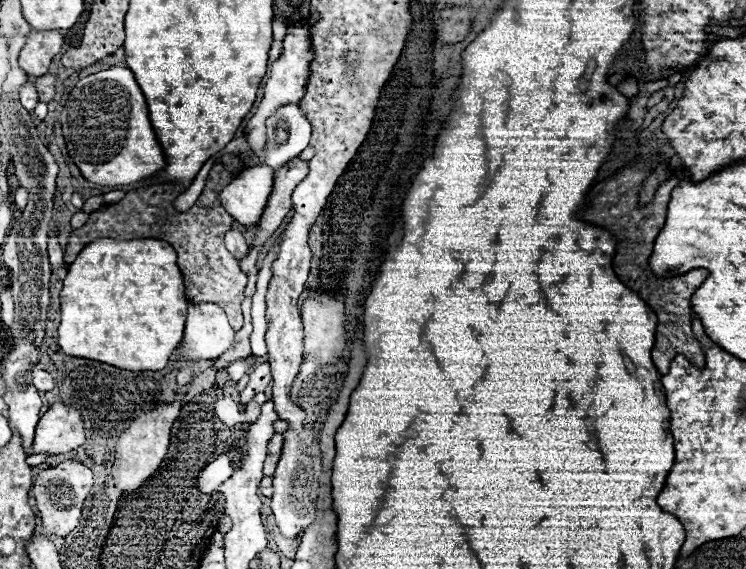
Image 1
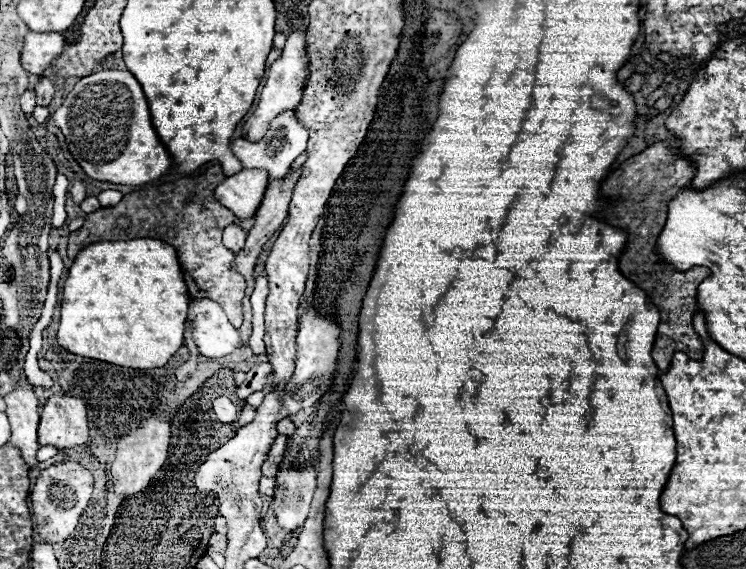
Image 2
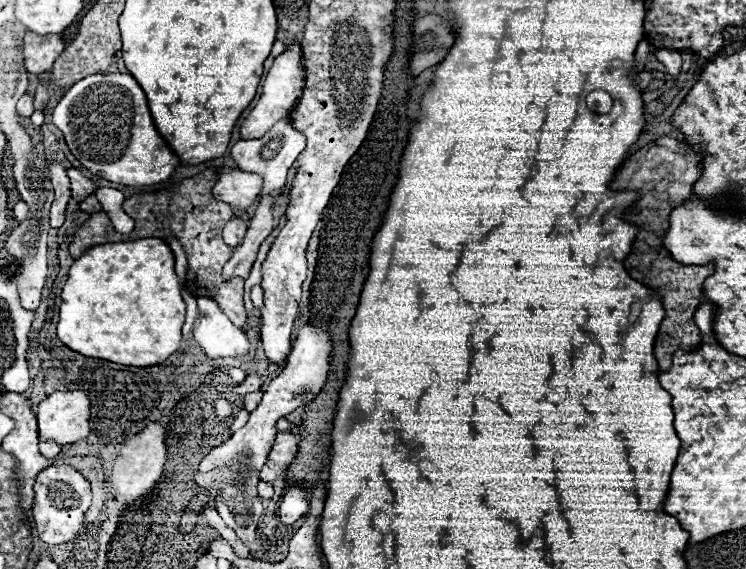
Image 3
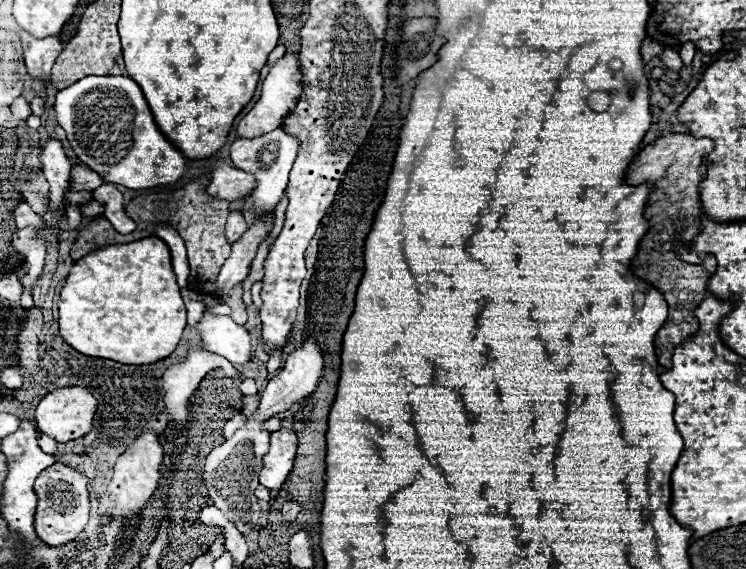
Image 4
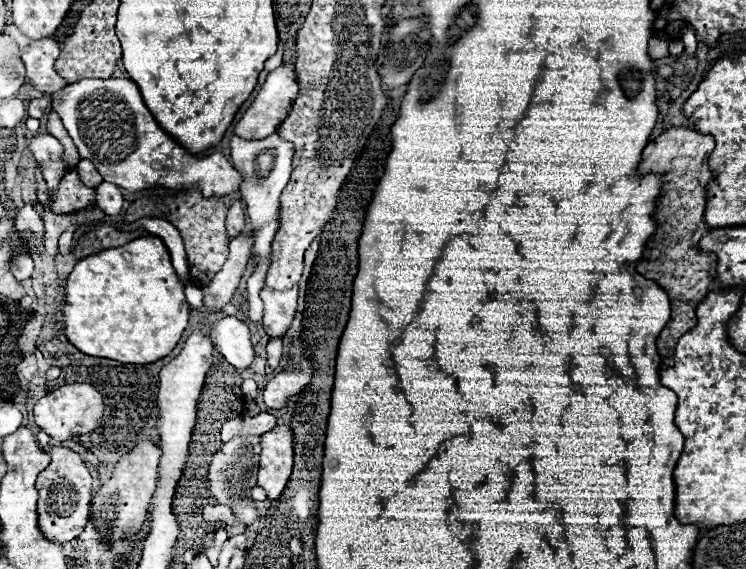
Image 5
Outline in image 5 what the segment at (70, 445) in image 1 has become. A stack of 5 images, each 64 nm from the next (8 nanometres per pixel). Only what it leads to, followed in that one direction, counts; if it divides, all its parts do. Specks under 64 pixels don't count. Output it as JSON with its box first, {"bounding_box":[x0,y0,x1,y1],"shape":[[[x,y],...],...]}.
{"bounding_box":[34,382,104,440],"shape":[[[82,382],[60,386],[58,390],[40,398],[34,406],[36,424],[56,440],[70,440],[72,434],[86,434],[96,430],[102,414],[104,414],[102,394],[92,384],[82,384]]]}

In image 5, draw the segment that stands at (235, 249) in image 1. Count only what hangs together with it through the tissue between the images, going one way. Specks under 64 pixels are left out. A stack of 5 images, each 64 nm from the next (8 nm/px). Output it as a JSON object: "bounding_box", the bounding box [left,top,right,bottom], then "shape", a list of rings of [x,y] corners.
{"bounding_box":[226,198,244,238],"shape":[[[234,198],[232,206],[228,208],[226,230],[228,230],[230,238],[236,238],[244,230],[244,204],[240,198]]]}

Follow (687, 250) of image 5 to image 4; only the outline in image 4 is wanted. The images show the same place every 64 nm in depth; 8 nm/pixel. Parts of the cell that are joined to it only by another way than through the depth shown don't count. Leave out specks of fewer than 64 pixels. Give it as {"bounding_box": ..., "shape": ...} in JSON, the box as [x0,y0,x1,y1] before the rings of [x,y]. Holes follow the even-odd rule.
{"bounding_box":[624,134,716,368],"shape":[[[668,134],[658,138],[656,142],[648,144],[630,164],[628,174],[624,178],[626,184],[650,184],[652,194],[646,202],[644,218],[648,220],[650,228],[640,240],[638,254],[632,260],[632,272],[650,282],[656,290],[660,290],[668,302],[668,320],[656,334],[656,354],[658,362],[664,368],[672,366],[672,350],[674,346],[682,344],[690,334],[696,334],[698,320],[694,310],[706,298],[708,278],[716,272],[714,256],[706,256],[702,264],[688,264],[680,260],[674,252],[676,244],[688,244],[692,238],[698,236],[700,230],[700,214],[702,202],[698,194],[698,182],[706,178],[706,166],[702,166],[704,158],[712,152],[714,142],[710,138],[694,138],[692,134]],[[678,228],[682,228],[678,232]]]}

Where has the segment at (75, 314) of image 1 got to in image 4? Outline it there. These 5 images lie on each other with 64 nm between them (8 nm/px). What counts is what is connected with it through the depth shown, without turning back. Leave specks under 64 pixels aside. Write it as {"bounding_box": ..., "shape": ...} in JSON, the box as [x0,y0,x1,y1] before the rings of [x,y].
{"bounding_box":[60,238,186,364],"shape":[[[142,238],[122,246],[104,246],[80,258],[60,294],[60,336],[78,352],[122,364],[152,364],[174,352],[186,326],[186,306],[176,284],[168,246],[156,238]]]}

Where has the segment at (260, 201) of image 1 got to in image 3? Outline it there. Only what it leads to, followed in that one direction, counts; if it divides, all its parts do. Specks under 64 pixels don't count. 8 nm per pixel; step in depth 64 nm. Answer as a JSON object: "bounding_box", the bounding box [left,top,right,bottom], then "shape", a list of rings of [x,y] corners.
{"bounding_box":[214,170,262,210],"shape":[[[222,170],[214,184],[214,198],[238,210],[248,210],[262,190],[262,178],[244,170]]]}

